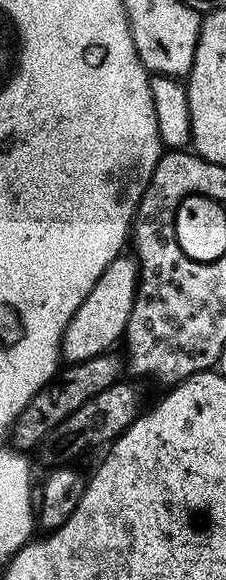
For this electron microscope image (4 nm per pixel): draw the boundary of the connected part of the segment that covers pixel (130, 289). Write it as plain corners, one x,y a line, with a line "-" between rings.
134,257
112,258
97,284
87,293
86,300
76,308
75,315
71,317
71,323
63,334
61,354
66,361
68,358
71,364
78,364
106,355
110,351
107,349
124,337
124,330
127,328
137,295
138,271

